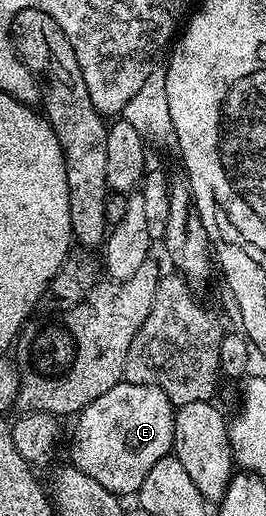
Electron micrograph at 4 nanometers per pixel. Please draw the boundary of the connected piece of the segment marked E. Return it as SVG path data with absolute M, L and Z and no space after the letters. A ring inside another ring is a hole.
M125 379L112 391L104 391L88 407L77 414L74 425L72 463L84 475L92 475L100 487L119 495L137 494L144 475L152 471L160 459L171 456L174 448L174 410L176 406L160 391L160 387L137 385Z

